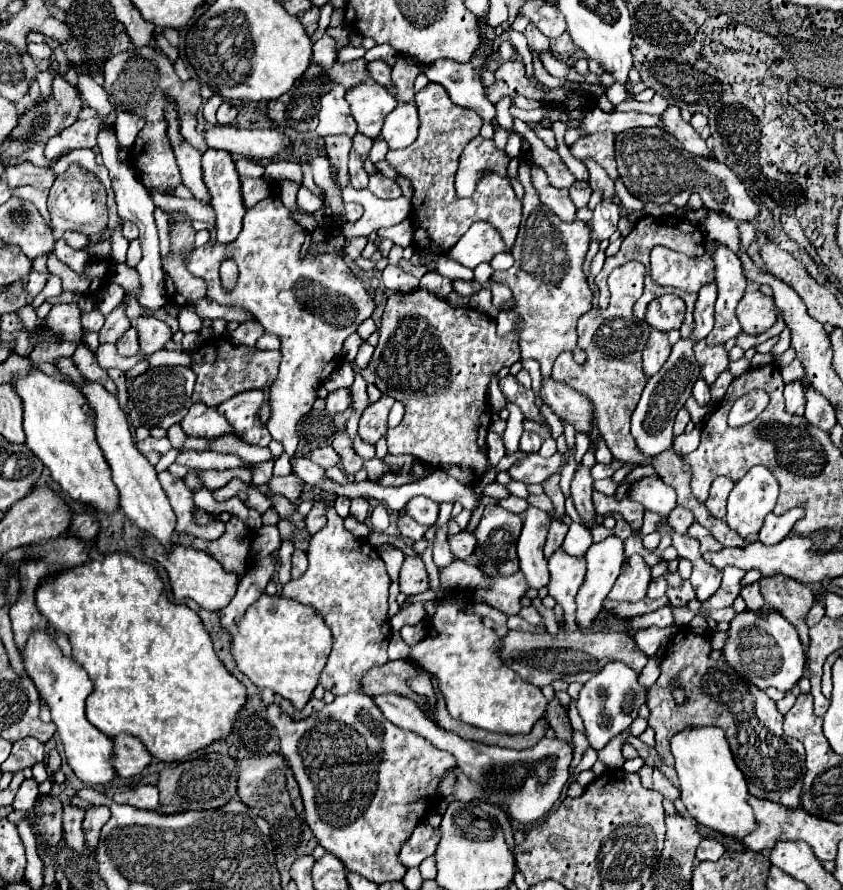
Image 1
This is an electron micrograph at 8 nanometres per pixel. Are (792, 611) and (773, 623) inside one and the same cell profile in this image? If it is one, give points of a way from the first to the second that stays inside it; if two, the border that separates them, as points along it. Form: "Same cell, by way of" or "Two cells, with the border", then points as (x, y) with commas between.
Two cells, with the border (774, 611), (780, 612), (788, 622), (791, 622), (796, 627), (806, 652)

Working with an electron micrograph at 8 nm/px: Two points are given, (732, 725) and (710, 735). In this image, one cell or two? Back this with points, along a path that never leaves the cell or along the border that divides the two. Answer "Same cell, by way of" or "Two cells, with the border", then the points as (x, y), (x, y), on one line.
Two cells, with the border (674, 767), (675, 761), (672, 758), (670, 748), (670, 740), (674, 734), (681, 732), (684, 728), (717, 726), (724, 730), (736, 764), (746, 779)

